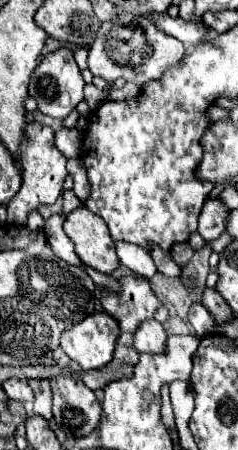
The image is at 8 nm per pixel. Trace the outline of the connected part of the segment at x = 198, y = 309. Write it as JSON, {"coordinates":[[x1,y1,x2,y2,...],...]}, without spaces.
{"coordinates":[[193,304,187,318,189,318,191,326,195,328,197,336,207,336,207,334,215,332,215,322,211,320,209,312,205,312,205,308,201,304]]}

